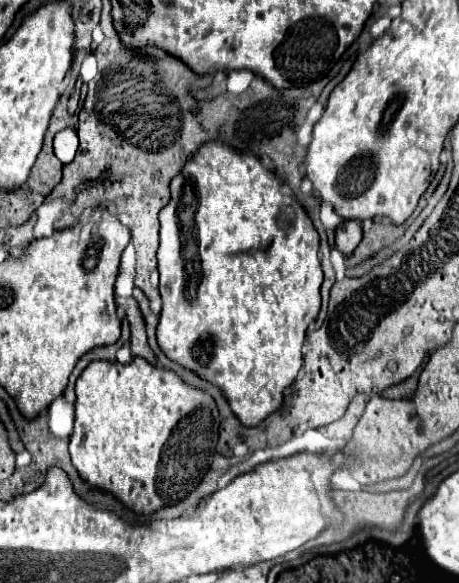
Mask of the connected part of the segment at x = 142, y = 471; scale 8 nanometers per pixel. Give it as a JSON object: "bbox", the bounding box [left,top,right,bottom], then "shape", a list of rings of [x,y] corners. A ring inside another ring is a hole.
{"bbox":[70,356,220,512],"shape":[[[140,356],[132,358],[132,362],[128,362],[128,364],[120,364],[116,360],[94,360],[88,364],[88,368],[82,372],[82,376],[76,382],[76,422],[74,422],[74,432],[70,436],[70,456],[72,456],[74,468],[80,472],[80,476],[88,484],[112,492],[116,498],[120,498],[126,506],[134,508],[136,512],[154,512],[162,506],[180,502],[188,492],[192,492],[200,484],[200,480],[208,472],[212,458],[216,454],[218,428],[220,428],[220,414],[218,414],[214,398],[206,390],[200,390],[196,386],[186,384],[182,380],[182,376],[176,374],[174,370],[156,368],[146,358],[140,358]]]}

